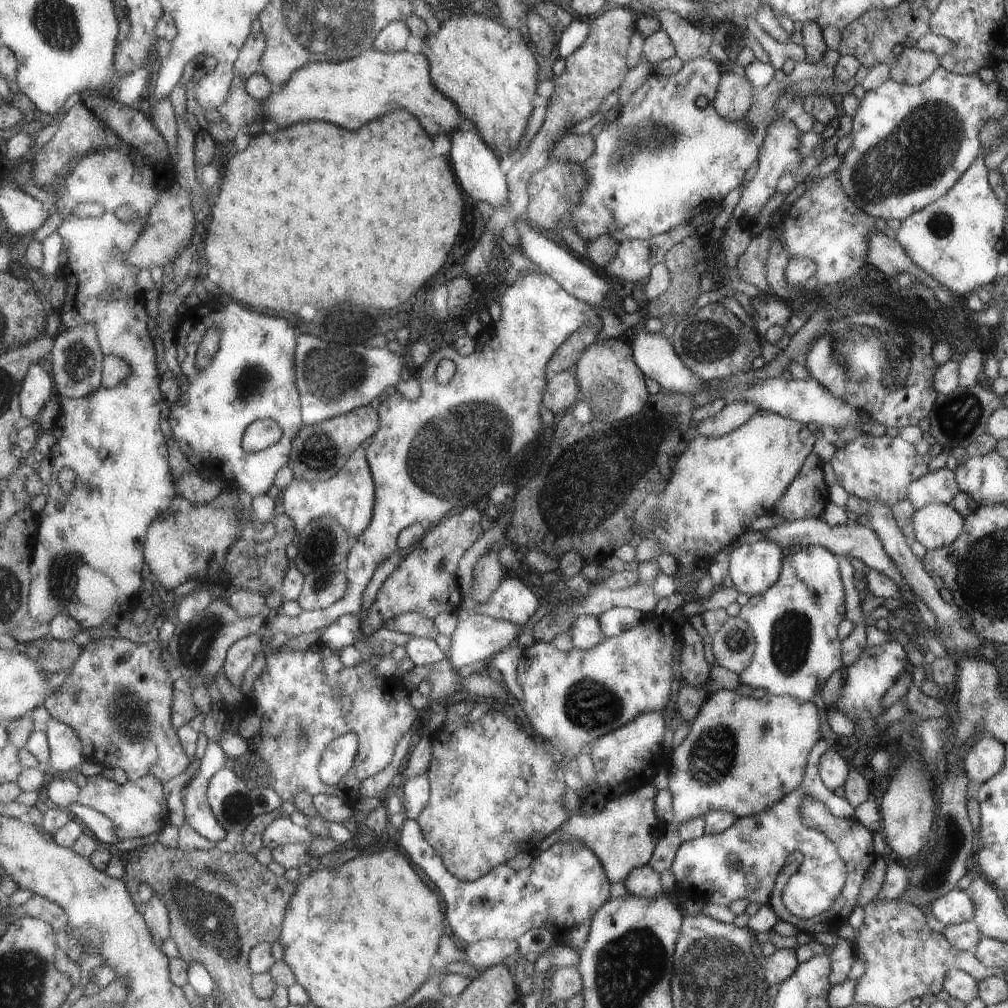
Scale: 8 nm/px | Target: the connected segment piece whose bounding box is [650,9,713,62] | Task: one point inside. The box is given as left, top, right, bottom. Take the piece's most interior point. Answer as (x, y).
(688, 42)

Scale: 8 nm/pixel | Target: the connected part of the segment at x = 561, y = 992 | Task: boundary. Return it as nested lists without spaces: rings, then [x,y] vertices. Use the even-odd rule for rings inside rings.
[[[574,966],[551,967],[547,978],[547,998],[550,1002],[566,1001],[568,998],[582,990],[582,983]]]

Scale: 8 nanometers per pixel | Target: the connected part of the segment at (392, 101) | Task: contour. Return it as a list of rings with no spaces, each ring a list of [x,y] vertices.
[[[371,48],[360,56],[345,61],[318,61],[300,69],[285,87],[278,88],[269,99],[261,101],[264,104],[265,114],[273,116],[279,126],[291,126],[299,120],[331,120],[333,124],[347,126],[349,130],[357,130],[363,124],[385,116],[393,110],[409,110],[421,118],[421,124],[429,134],[453,134],[461,126],[461,112],[449,98],[443,98],[441,90],[433,86],[432,72],[428,59],[423,54],[413,54],[409,50],[398,52],[379,51]]]

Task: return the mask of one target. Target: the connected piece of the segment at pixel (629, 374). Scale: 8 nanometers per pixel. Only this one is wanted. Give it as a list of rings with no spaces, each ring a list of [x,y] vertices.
[[[618,339],[593,342],[585,348],[573,367],[580,398],[588,402],[595,419],[605,423],[627,419],[643,409],[648,398],[645,377],[634,364],[627,341]]]

